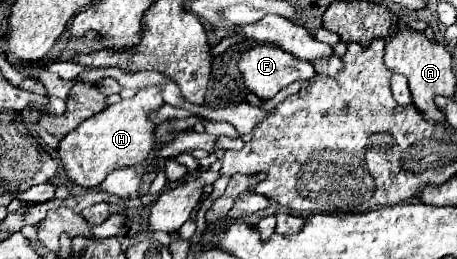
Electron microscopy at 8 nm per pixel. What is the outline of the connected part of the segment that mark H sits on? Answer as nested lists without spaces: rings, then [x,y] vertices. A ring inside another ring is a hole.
[[[159,84],[139,90],[133,98],[121,100],[103,112],[91,116],[75,130],[71,130],[59,142],[59,156],[65,166],[67,176],[85,188],[99,186],[109,172],[121,166],[139,166],[147,160],[147,156],[161,148],[161,142],[155,136],[155,124],[151,122],[149,114],[157,112],[163,106],[163,88]]]

